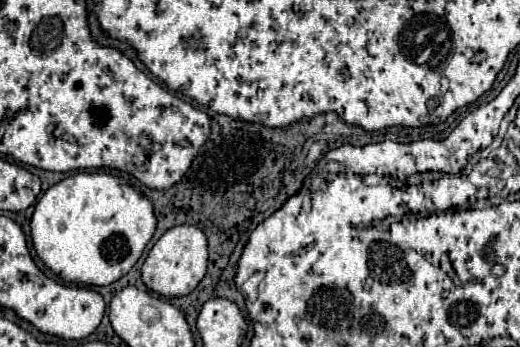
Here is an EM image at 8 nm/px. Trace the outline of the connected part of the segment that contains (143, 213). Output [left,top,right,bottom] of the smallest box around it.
[32,173,156,285]

